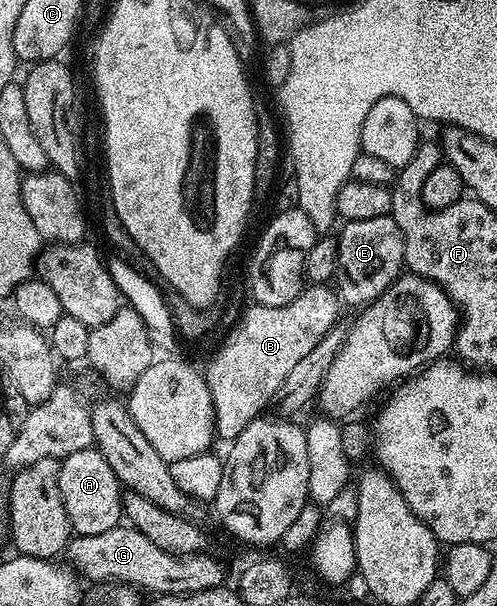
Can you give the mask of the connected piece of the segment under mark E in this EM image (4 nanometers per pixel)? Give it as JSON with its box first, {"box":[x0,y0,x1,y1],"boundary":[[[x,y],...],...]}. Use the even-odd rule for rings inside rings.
{"box":[335,215,405,310],"boundary":[[[392,215],[346,220],[340,228],[335,236],[337,241],[335,291],[342,305],[350,304],[357,310],[379,299],[384,292],[389,291],[398,276],[402,275],[405,268],[403,234],[393,221]]]}

